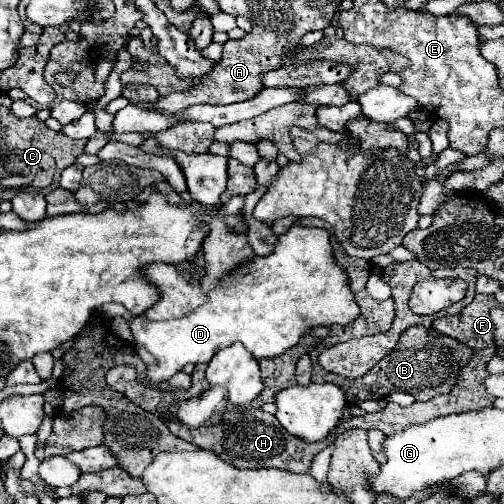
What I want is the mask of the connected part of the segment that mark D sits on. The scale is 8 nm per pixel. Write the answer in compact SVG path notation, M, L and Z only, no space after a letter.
M293 224L285 234L281 234L275 250L269 256L255 256L251 262L241 264L235 272L231 272L231 276L227 276L227 280L223 280L221 288L211 290L207 296L207 304L175 320L153 322L141 316L131 318L129 328L135 342L145 346L157 358L155 366L147 366L147 378L151 384L169 380L185 364L207 364L217 350L235 342L241 342L257 360L273 358L293 348L303 334L311 332L311 328L333 324L347 326L359 316L359 306L355 302L355 294L351 292L349 276L333 256L329 232L323 228L307 228L301 224Z

